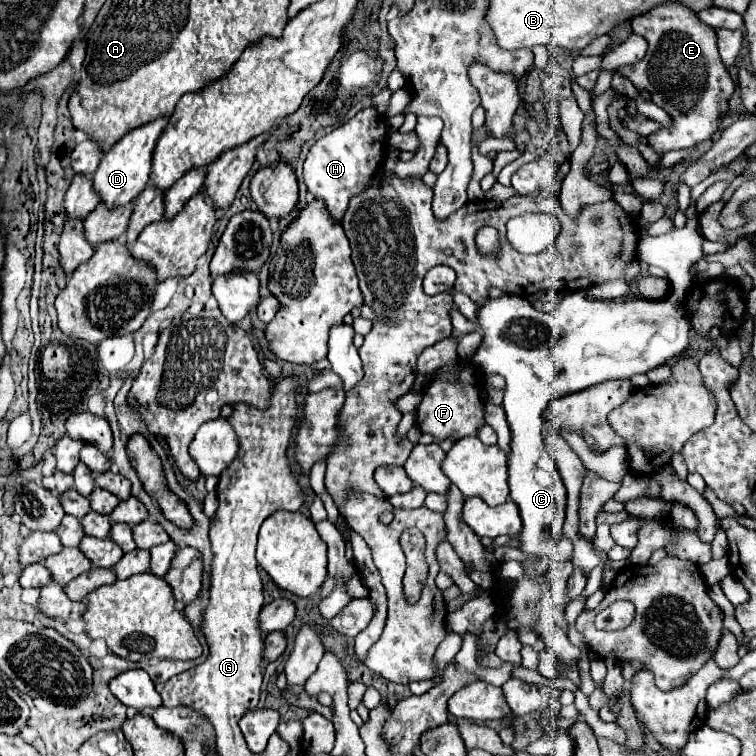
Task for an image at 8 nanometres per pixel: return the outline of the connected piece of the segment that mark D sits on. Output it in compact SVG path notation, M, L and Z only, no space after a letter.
M159 118L151 124L145 124L143 128L137 128L135 132L129 132L127 136L123 136L113 148L111 152L107 152L97 168L97 172L93 174L93 190L99 194L101 202L113 210L117 206L127 206L129 202L133 202L149 184L149 172L151 172L151 156L153 156L153 148L157 144L157 138L161 136L165 124L169 118Z

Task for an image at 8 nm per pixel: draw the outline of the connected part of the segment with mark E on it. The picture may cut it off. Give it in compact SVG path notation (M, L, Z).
M679 2L655 6L651 12L631 20L631 28L633 34L643 36L649 42L647 54L637 64L619 66L615 72L631 80L639 92L647 92L673 120L671 128L661 128L647 136L649 144L657 154L665 154L713 138L729 110L729 98L735 90L735 84L719 58L715 30L703 24L691 8Z

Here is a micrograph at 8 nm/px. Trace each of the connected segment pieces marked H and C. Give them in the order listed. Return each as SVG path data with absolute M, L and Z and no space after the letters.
M375 108L359 110L351 120L333 132L319 138L309 150L303 166L303 178L309 192L315 198L323 198L329 214L335 220L343 218L349 198L367 188L369 178L379 168L383 158L383 148L387 146L387 118Z
M697 216L689 218L679 230L661 236L641 236L639 260L655 264L669 274L671 292L665 300L647 302L631 298L627 302L599 302L589 300L585 292L577 290L567 294L551 314L535 310L525 298L513 294L489 298L477 310L477 324L483 330L483 340L471 364L485 374L501 374L507 380L503 410L511 430L511 452L507 462L509 490L523 520L519 550L527 556L539 556L539 562L531 566L521 562L523 576L509 580L509 606L503 620L511 630L525 628L539 634L565 668L575 666L581 650L567 640L567 634L557 624L547 624L539 618L539 598L547 592L543 582L553 564L553 554L557 552L567 504L567 490L555 460L545 450L541 434L543 422L539 418L555 396L579 392L603 380L645 374L689 350L691 324L681 300L693 284L691 266L703 258L703 240Z

